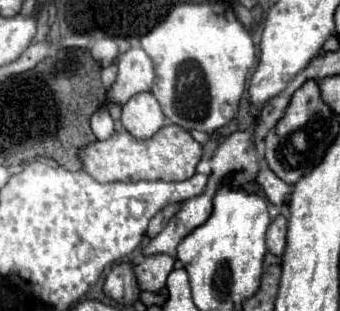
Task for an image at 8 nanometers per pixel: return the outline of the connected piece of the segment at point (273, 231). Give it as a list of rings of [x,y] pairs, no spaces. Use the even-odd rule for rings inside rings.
[[[278,215],[266,231],[266,247],[270,253],[274,253],[278,257],[284,253],[284,247],[286,247],[286,227],[288,227],[286,217]]]

